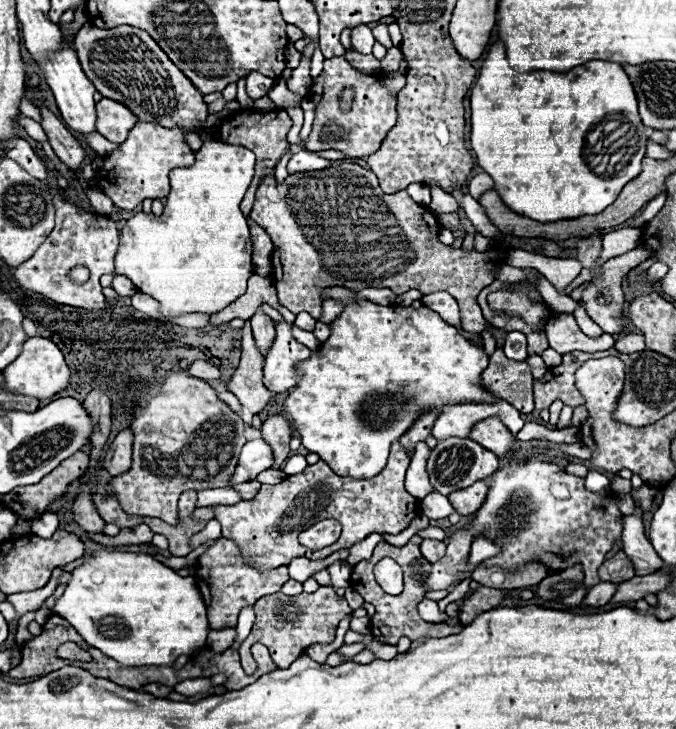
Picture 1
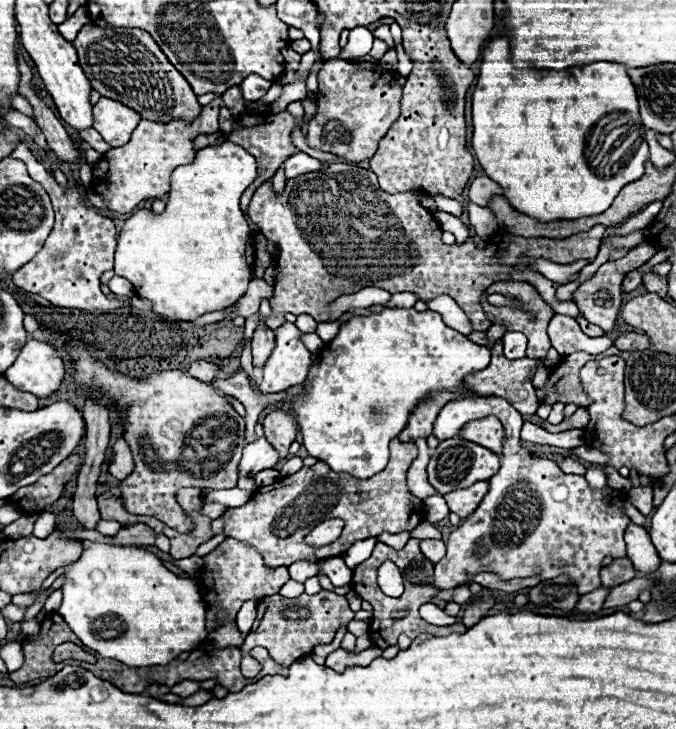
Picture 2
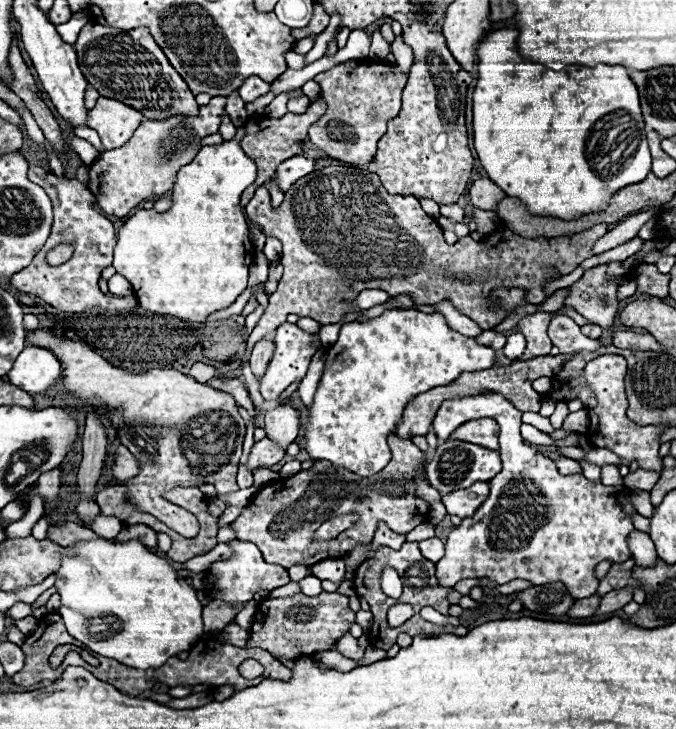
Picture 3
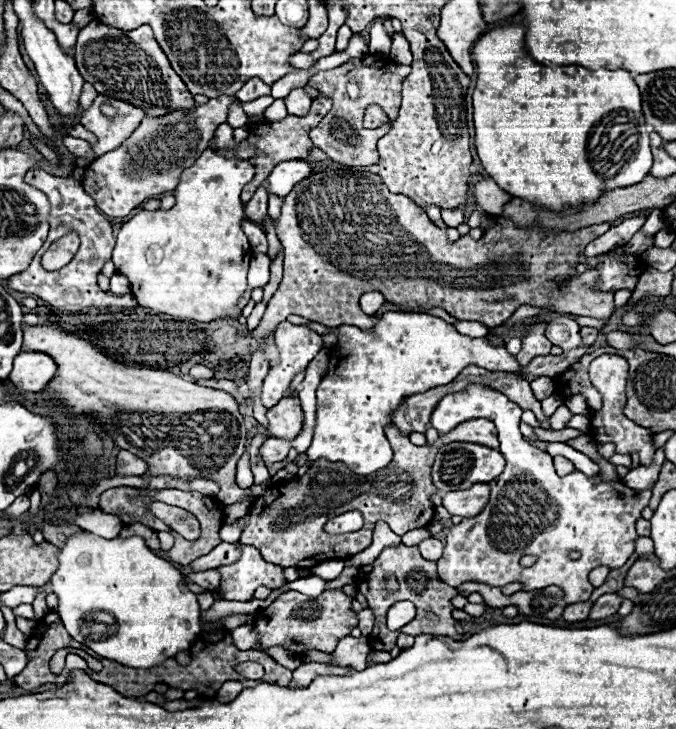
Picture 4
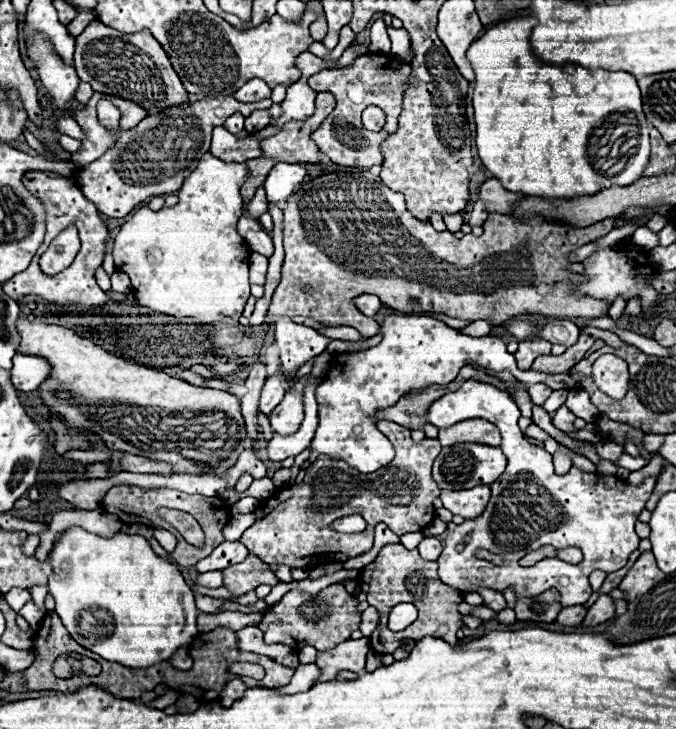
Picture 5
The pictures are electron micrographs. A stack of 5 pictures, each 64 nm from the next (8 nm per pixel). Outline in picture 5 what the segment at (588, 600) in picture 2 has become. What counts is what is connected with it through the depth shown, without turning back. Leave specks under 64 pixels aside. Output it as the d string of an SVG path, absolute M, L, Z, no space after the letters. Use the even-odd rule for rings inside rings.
M568 606L568 608L562 608L562 612L558 614L556 622L562 624L562 626L576 626L584 620L584 612L586 608L584 606Z

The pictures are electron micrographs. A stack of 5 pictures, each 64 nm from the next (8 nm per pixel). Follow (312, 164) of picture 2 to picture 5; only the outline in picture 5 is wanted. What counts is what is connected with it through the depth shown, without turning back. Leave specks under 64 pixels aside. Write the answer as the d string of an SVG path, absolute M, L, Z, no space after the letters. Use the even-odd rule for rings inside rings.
M278 162L266 182L264 182L264 188L266 188L266 194L268 194L268 202L282 202L286 200L292 192L294 192L294 186L300 184L306 176L306 168L304 164L286 164L286 162Z

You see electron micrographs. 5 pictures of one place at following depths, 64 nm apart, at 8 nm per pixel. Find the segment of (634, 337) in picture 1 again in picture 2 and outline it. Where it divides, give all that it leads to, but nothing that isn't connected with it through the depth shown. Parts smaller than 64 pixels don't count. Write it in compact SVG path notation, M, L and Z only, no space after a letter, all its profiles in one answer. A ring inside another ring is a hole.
M628 332L628 334L622 334L614 340L614 346L622 352L626 350L646 350L650 348L650 342L648 342L648 336L642 336L642 334L634 334L634 332Z

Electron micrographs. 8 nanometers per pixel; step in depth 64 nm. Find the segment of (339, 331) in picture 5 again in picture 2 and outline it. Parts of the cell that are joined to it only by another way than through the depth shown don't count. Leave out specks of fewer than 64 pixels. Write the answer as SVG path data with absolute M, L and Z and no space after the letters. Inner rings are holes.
M382 308L382 312L374 312L374 314L368 314L368 316L352 316L350 320L342 322L340 328L338 328L338 334L334 336L334 340L330 340L324 350L320 352L320 360L316 366L310 366L308 370L308 390L304 390L300 396L294 396L294 400L290 402L290 408L292 408L292 414L296 416L296 422L298 422L298 428L300 428L300 434L304 438L304 446L308 450L310 456L326 462L334 472L340 472L340 474L352 474L356 478L370 478L378 472L382 472L382 468L388 464L388 444L392 438L396 438L412 410L422 402L426 400L430 394L438 392L438 390L450 390L450 392L462 392L464 390L464 378L470 376L472 372L480 372L484 370L486 366L490 364L490 350L486 346L478 346L474 344L472 340L468 340L464 334L452 330L450 326L446 326L440 318L438 312L432 312L432 310L424 310L424 312L416 312L414 308Z

